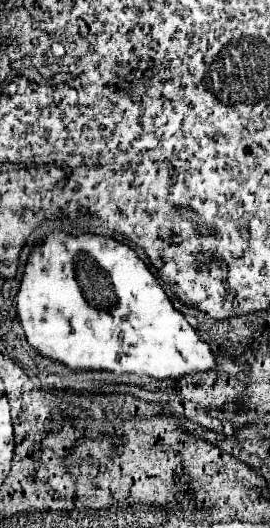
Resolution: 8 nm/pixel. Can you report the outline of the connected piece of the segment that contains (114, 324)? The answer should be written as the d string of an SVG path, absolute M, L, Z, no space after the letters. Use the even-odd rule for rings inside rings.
M55 229L53 237L57 241L39 241L33 245L17 293L17 315L31 347L71 369L109 369L153 379L177 379L215 367L215 357L207 343L175 311L157 279L129 245L91 233L69 235L61 229Z

